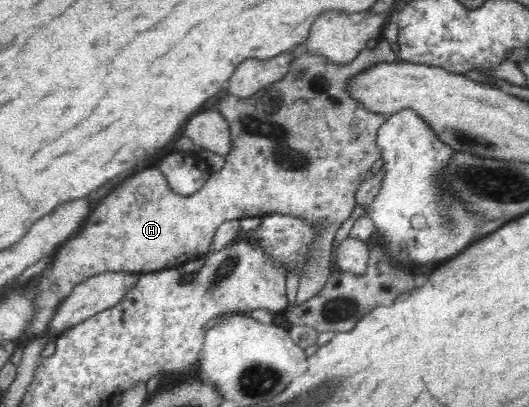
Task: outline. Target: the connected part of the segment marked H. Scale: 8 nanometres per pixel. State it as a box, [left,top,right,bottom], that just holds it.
[21,38,399,346]

